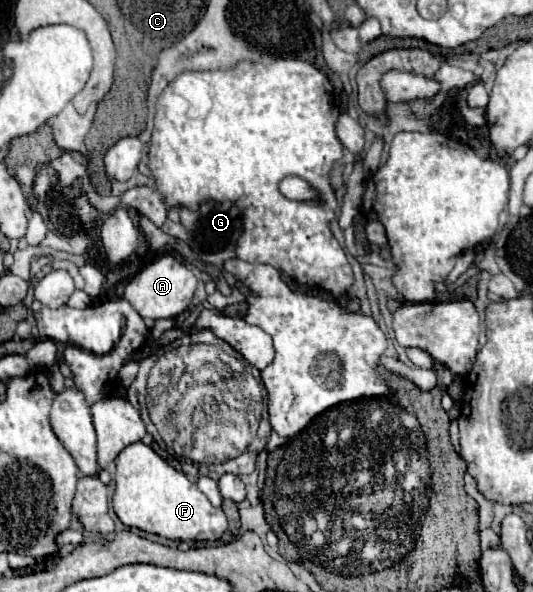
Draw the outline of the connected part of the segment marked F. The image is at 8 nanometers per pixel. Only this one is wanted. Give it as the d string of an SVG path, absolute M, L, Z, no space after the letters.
M134 442L118 454L114 482L114 512L130 528L154 532L170 540L204 542L216 542L228 528L228 520L222 508L214 508L196 488L196 484L186 478L184 472L174 470L166 460L162 460L150 446L142 442Z

